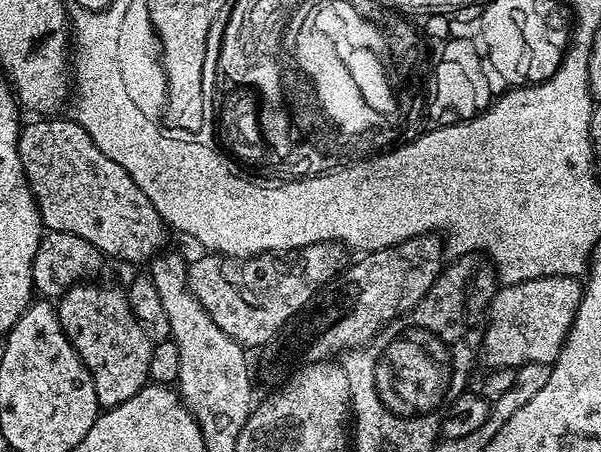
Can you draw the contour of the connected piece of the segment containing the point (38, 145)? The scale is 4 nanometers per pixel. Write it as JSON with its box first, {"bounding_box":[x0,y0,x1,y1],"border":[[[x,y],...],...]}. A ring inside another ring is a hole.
{"bounding_box":[16,119,166,262],"border":[[[32,119],[20,130],[20,141],[16,150],[28,181],[28,190],[36,201],[36,209],[45,230],[70,232],[99,249],[105,258],[117,257],[120,261],[151,262],[161,252],[164,245],[166,222],[160,212],[150,203],[146,191],[138,187],[134,179],[118,163],[102,155],[94,139],[75,119],[52,121],[56,119]]]}

